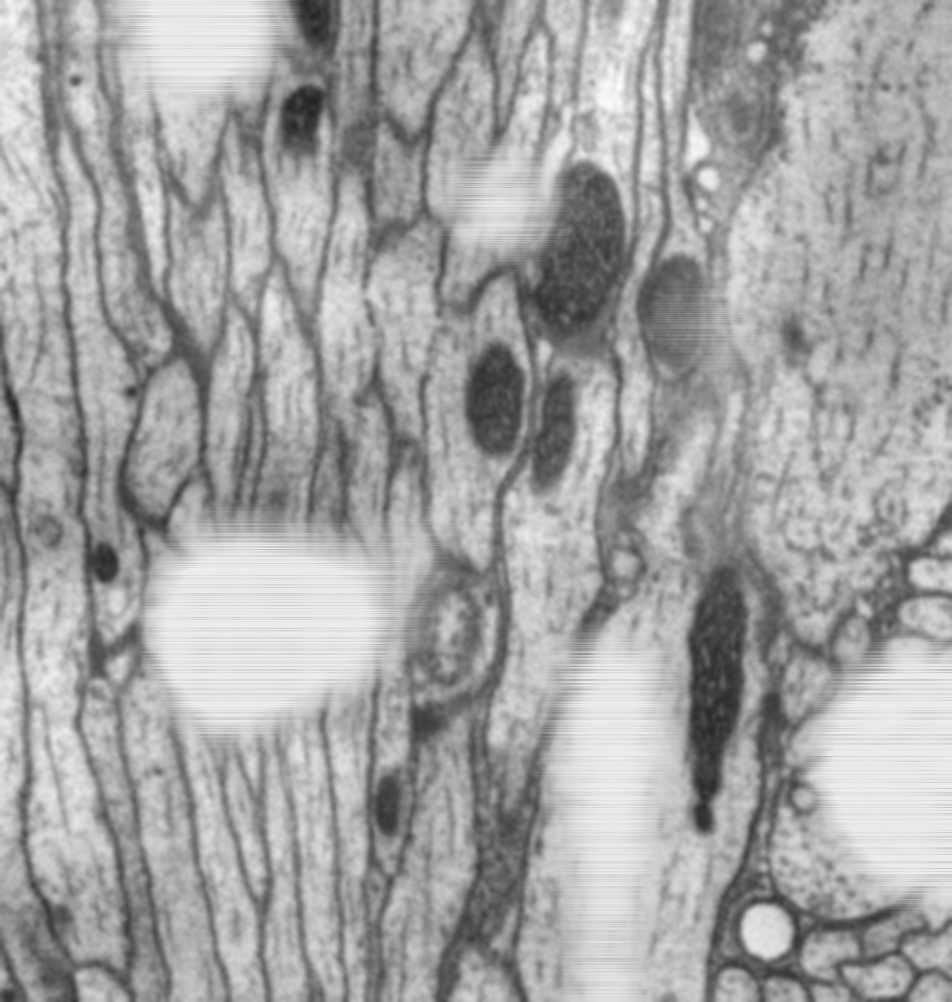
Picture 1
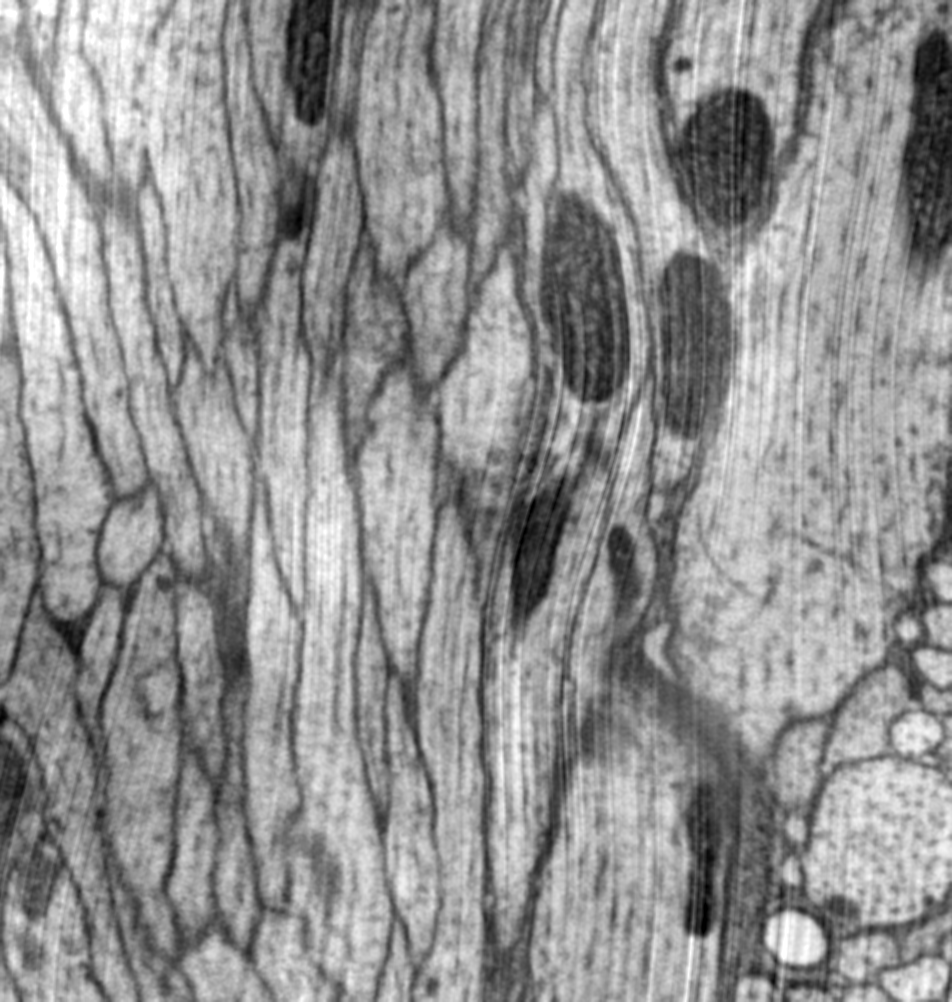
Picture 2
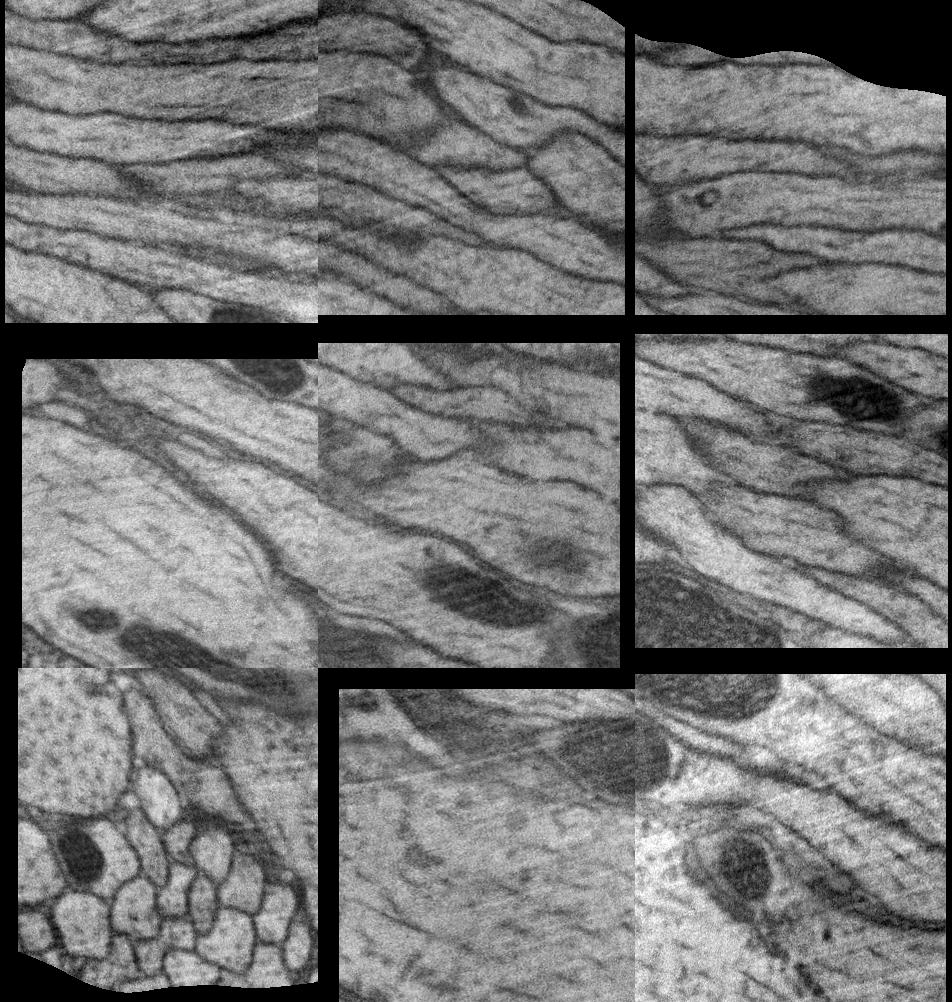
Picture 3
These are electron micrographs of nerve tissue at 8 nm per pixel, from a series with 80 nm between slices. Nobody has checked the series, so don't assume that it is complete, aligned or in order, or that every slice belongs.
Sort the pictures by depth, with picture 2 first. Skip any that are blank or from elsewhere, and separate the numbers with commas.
2, 3, 1

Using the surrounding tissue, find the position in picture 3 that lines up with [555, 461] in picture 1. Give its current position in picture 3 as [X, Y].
[474, 603]

